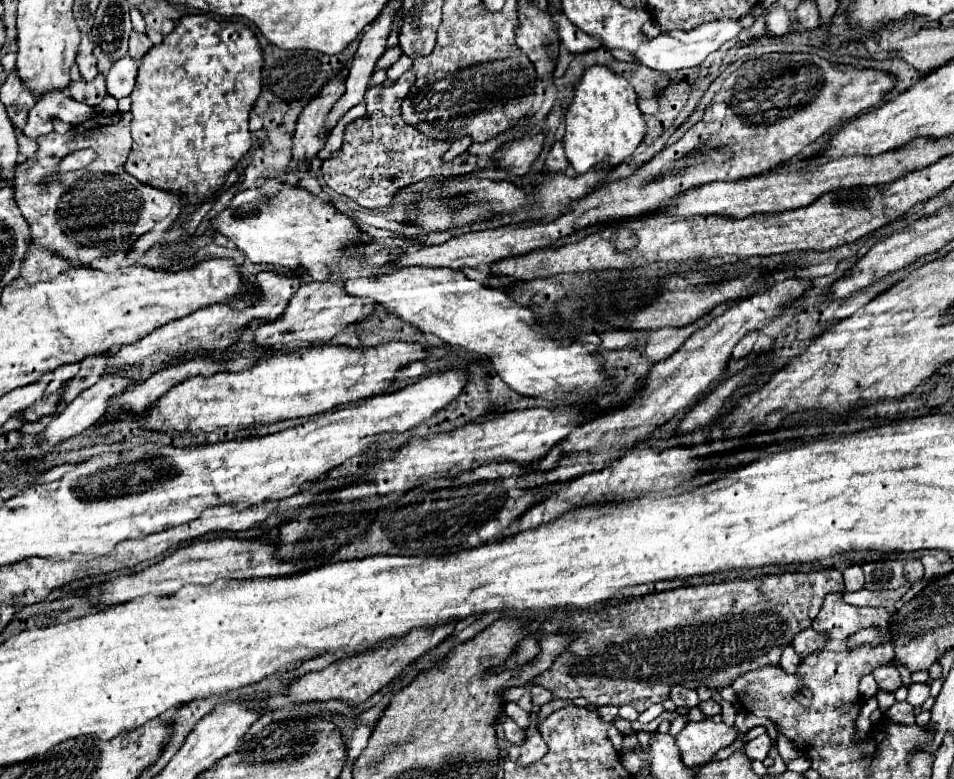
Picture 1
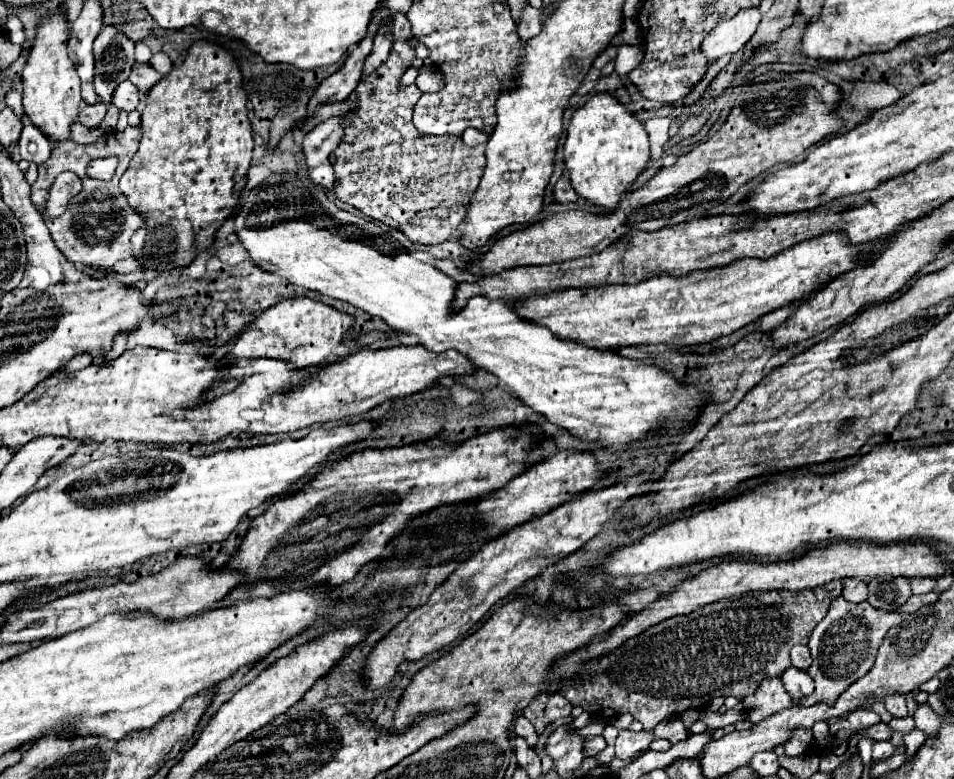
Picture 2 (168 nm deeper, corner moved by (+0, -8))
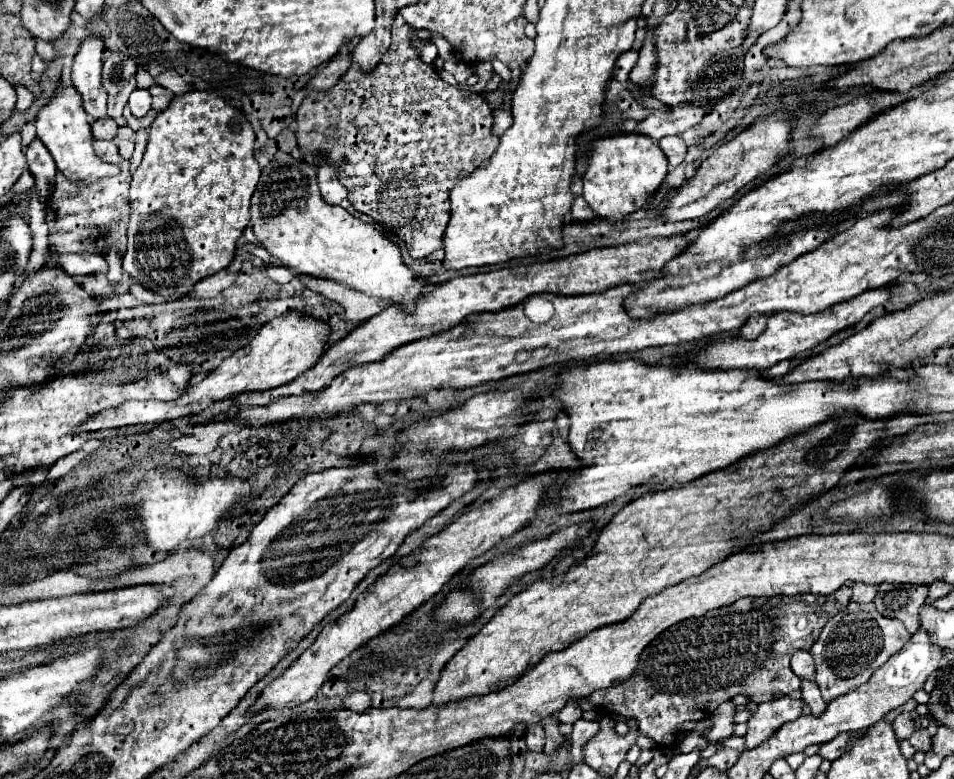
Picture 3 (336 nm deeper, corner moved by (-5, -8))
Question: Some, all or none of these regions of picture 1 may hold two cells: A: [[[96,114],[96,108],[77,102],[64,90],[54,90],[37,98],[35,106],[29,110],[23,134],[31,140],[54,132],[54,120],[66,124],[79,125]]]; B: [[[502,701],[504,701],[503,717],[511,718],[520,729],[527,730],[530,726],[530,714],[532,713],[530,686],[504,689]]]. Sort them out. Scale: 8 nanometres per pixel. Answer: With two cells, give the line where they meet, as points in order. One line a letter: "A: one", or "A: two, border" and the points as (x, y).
A: one
B: two, border (504, 703), (516, 702), (530, 713)

